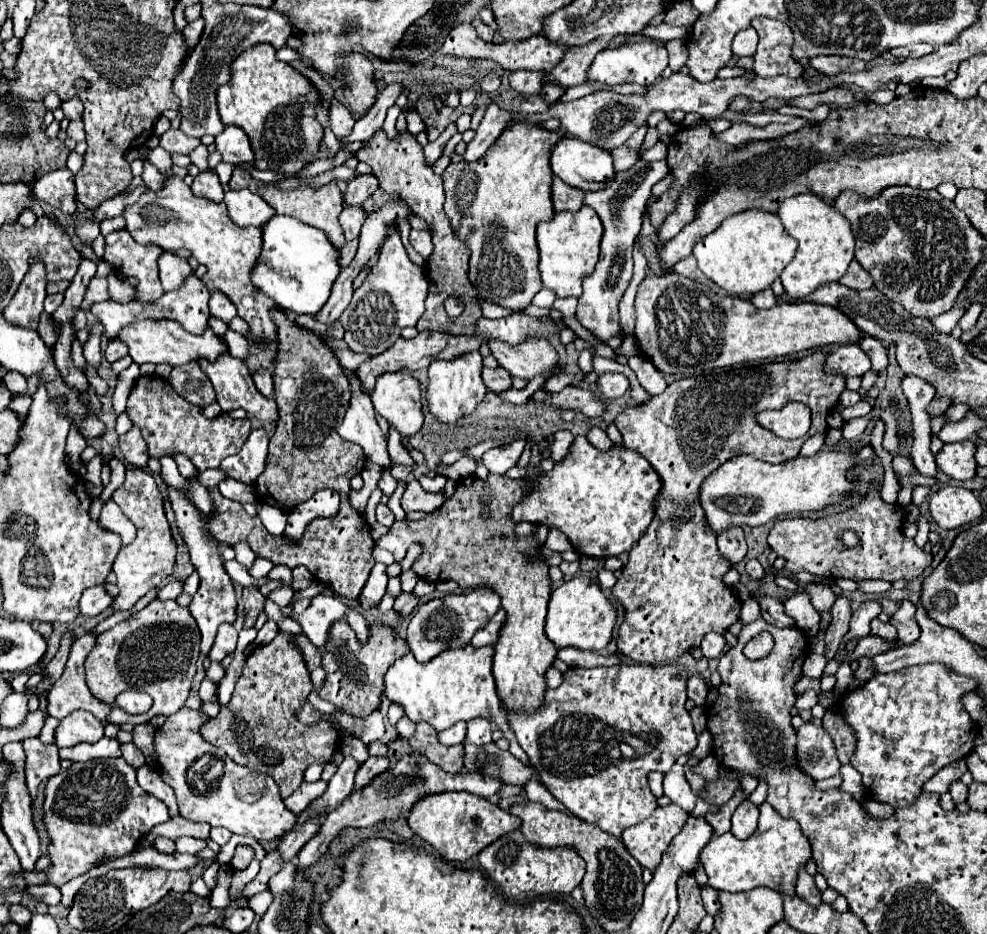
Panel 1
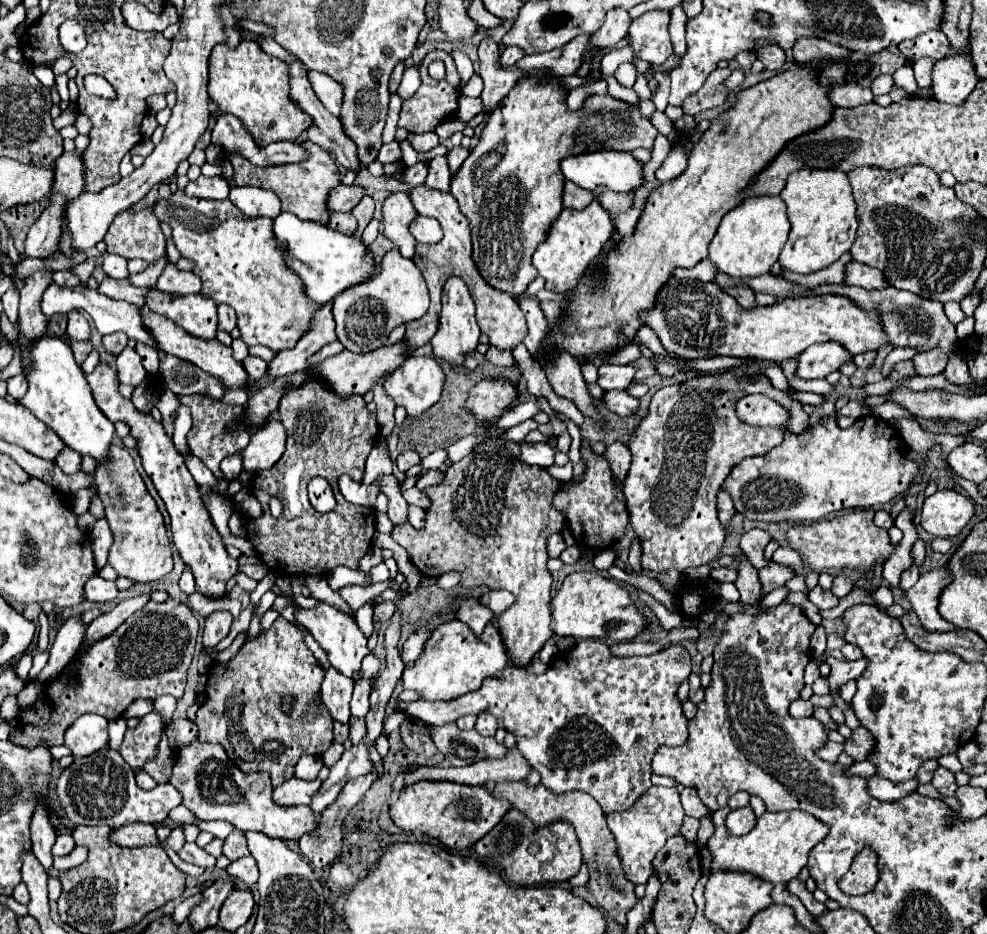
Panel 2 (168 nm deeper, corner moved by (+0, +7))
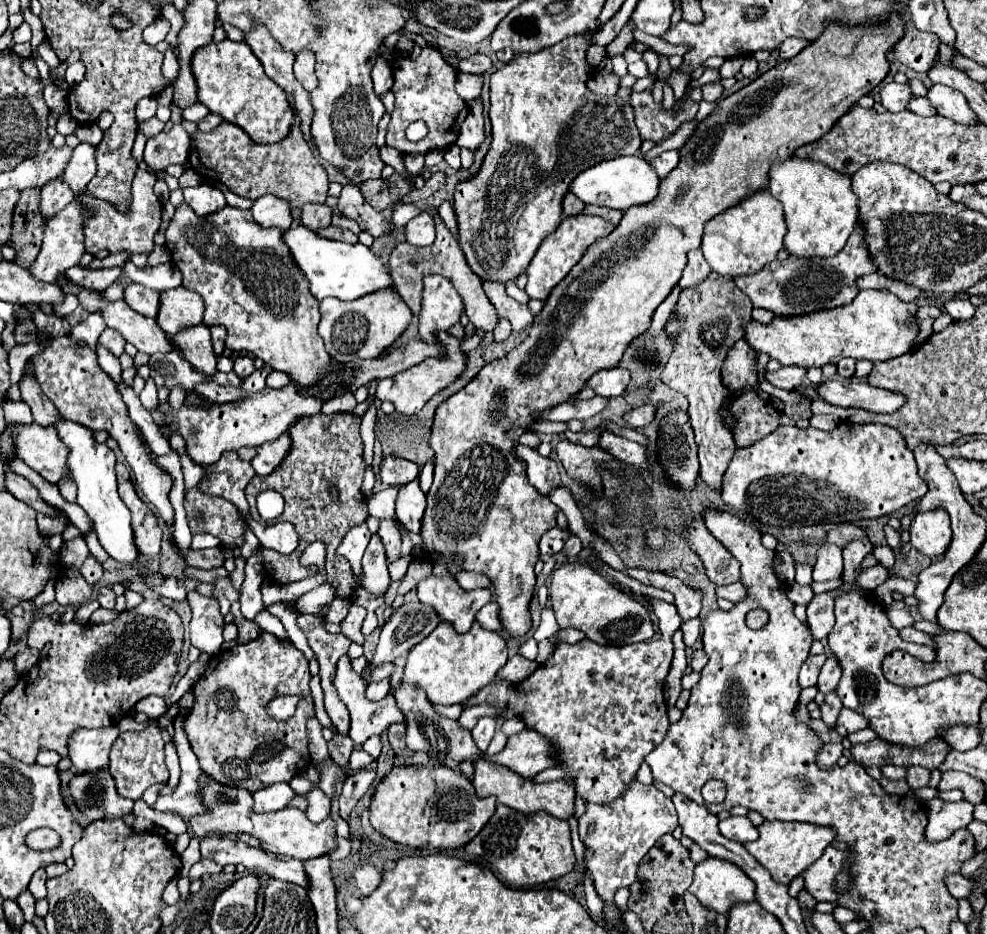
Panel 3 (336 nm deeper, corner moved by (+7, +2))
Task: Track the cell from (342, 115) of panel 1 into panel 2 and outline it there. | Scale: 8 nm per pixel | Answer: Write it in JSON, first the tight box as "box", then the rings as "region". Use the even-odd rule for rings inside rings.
{"box":[308,71,342,115],"region":[[[308,71],[308,79],[312,83],[314,93],[324,103],[324,107],[328,107],[328,111],[338,115],[340,113],[340,99],[342,99],[340,83],[336,83],[330,75],[324,75],[320,71]]]}

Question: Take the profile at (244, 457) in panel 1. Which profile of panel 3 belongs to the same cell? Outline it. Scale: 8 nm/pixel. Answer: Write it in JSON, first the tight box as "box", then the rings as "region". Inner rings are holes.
{"box":[251,432,289,476],"region":[[[287,432],[281,434],[273,442],[261,444],[257,448],[257,456],[251,460],[251,466],[253,466],[255,474],[259,474],[259,476],[271,474],[281,464],[281,460],[287,456],[287,450],[289,450],[289,436],[287,436]]]}

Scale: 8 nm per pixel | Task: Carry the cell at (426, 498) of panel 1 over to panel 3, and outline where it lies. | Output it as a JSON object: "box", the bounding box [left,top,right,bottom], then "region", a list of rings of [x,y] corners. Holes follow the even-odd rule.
{"box":[395,478,425,532],"region":[[[415,478],[413,482],[405,484],[399,490],[395,514],[397,514],[399,522],[405,524],[407,530],[419,532],[421,520],[423,520],[423,512],[425,512],[425,492],[419,486],[419,478]]]}

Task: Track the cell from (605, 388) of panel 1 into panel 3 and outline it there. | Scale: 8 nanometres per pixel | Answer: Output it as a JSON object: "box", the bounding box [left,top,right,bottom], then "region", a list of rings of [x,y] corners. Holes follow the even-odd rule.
{"box":[587,368,629,398],"region":[[[609,368],[609,370],[601,370],[595,376],[591,376],[587,380],[587,386],[595,390],[595,394],[599,396],[607,396],[607,398],[615,398],[621,396],[627,386],[629,386],[629,370],[625,368]]]}

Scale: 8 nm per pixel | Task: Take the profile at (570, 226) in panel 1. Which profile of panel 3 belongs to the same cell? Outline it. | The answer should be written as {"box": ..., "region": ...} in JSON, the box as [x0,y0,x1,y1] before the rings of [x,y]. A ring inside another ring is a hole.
{"box":[527,214,613,300],"region":[[[577,214],[577,216],[569,216],[563,218],[559,228],[547,236],[543,240],[543,244],[539,246],[537,254],[533,256],[529,268],[527,268],[527,294],[535,300],[547,300],[549,292],[567,276],[567,272],[583,258],[583,254],[587,252],[587,248],[591,244],[595,244],[599,238],[605,238],[613,232],[613,224],[605,222],[599,216],[587,216],[587,214]]]}

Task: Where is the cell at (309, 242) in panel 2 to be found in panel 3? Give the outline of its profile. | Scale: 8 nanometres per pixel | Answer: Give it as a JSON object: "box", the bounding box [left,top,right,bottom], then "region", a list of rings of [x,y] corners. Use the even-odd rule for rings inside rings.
{"box":[283,224,393,302],"region":[[[295,224],[289,230],[285,230],[283,240],[289,246],[299,270],[309,280],[311,294],[319,302],[325,300],[327,296],[333,296],[339,300],[357,300],[369,292],[375,292],[379,288],[393,284],[393,280],[391,280],[387,268],[381,264],[381,260],[367,246],[363,246],[359,242],[347,244],[347,242],[339,242],[339,240],[329,240],[301,224]]]}

